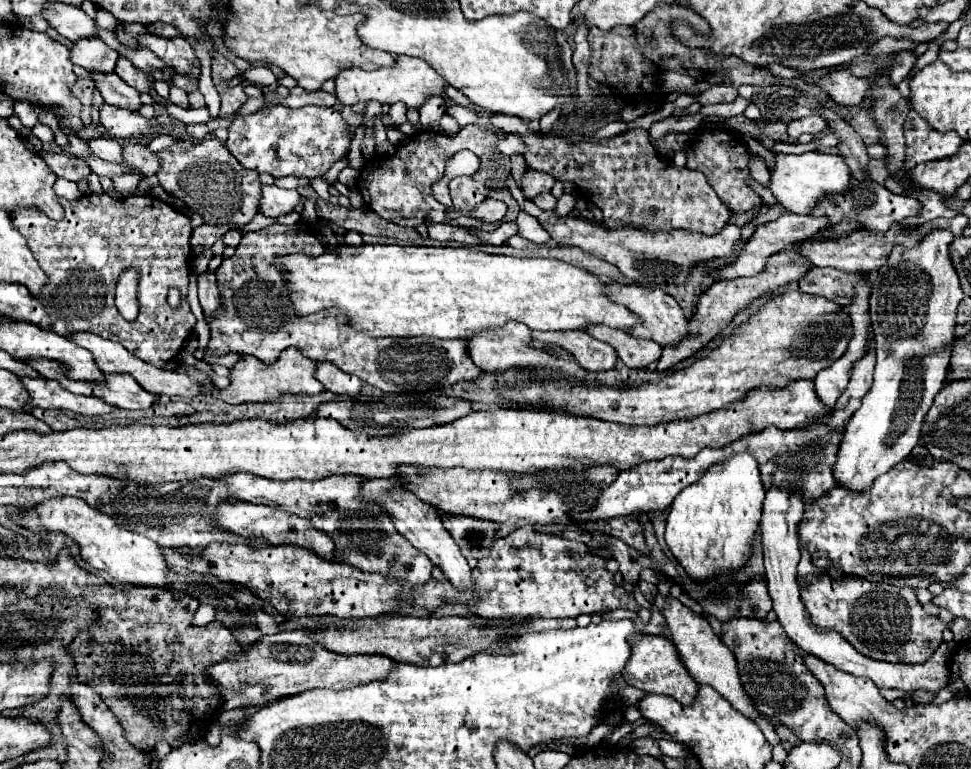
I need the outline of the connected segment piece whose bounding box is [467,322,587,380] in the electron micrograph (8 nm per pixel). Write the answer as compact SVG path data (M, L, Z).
M507 322L505 326L489 328L489 330L483 330L479 334L469 336L467 338L467 352L473 360L473 364L477 368L481 368L483 372L505 372L509 368L551 368L551 370L559 372L561 376L573 376L577 380L583 380L587 376L587 370L579 368L579 364L567 352L557 350L557 354L551 356L545 350L531 348L529 336L531 336L531 330L525 324Z

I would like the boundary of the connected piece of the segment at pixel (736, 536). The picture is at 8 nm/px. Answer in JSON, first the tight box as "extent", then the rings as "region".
{"extent":[665,452,765,582],"region":[[[743,452],[721,466],[713,466],[699,482],[685,488],[669,508],[665,540],[687,576],[705,582],[715,576],[739,572],[753,554],[753,538],[759,530],[765,488],[757,462]]]}

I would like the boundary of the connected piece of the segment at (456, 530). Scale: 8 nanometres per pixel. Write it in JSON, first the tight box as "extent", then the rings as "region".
{"extent":[441,516,497,558],"region":[[[441,516],[465,558],[485,558],[495,542],[497,524],[471,516]]]}

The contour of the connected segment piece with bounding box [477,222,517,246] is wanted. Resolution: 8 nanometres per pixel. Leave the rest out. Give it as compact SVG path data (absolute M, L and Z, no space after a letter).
M503 222L493 234L477 234L481 240L485 240L487 244L495 244L495 246L501 246L507 238L515 236L517 234L517 224L515 222Z

